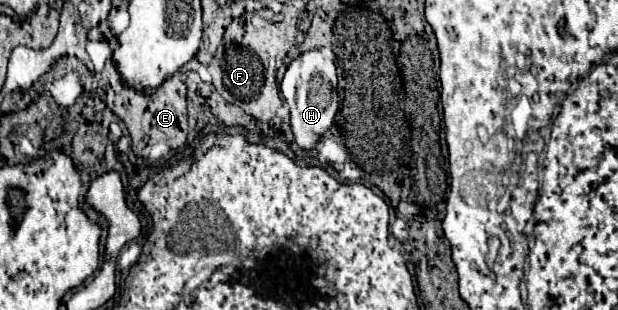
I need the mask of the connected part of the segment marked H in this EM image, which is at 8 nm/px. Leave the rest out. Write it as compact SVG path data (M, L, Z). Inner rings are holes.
M320 50L304 52L288 66L282 78L282 94L290 106L290 128L294 140L302 150L314 150L320 136L324 136L332 128L334 116L338 112L336 84L336 66L332 60L324 58Z

